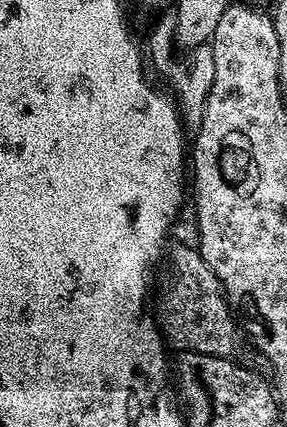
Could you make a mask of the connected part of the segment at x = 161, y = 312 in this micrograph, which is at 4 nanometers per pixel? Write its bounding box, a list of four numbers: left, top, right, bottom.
[155,242,239,356]

